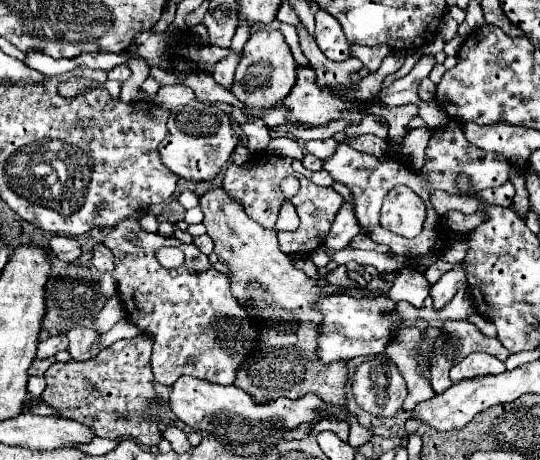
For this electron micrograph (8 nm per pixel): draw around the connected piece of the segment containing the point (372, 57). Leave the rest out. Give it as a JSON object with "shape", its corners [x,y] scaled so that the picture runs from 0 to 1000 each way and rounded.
{"shape":[[[650,98],[650,120],[669,128],[672,146],[683,150],[683,159],[694,159],[709,133],[709,124],[720,115],[724,107],[717,98],[702,98],[702,102],[676,102],[676,98]]]}

